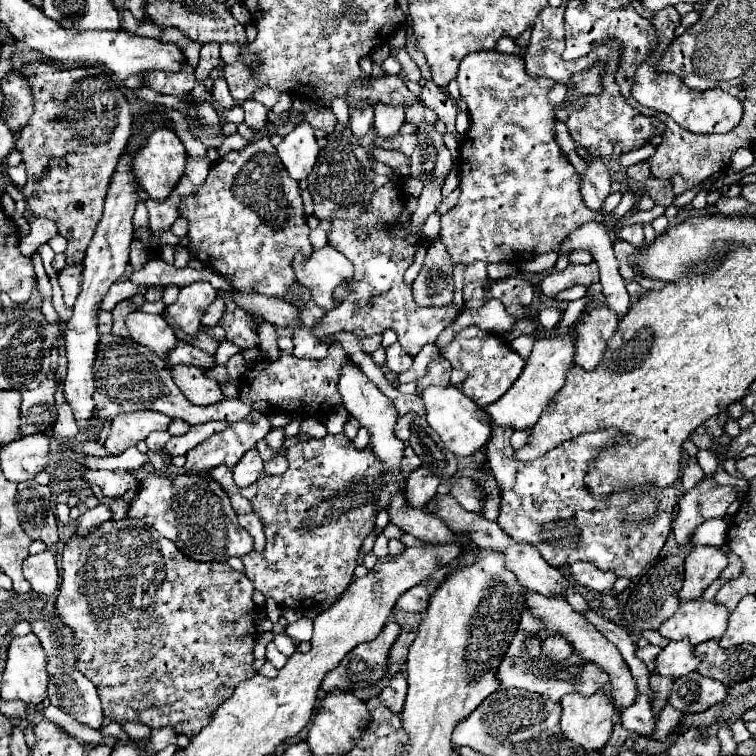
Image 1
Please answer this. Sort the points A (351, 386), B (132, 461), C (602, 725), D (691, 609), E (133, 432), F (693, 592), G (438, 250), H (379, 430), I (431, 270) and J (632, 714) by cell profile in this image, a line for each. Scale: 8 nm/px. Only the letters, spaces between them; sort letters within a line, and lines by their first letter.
A H
B
C
D
E
F
G I
J

